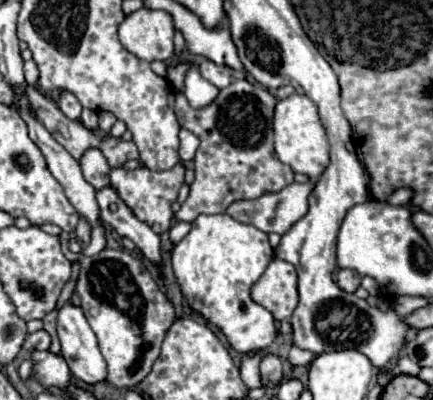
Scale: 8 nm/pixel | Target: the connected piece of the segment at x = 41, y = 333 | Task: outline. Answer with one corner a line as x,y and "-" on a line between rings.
38,330
38,332
32,332
28,334
26,342
24,342
24,348
30,352
30,348
42,348
42,350
48,350
50,348
50,334
46,330

